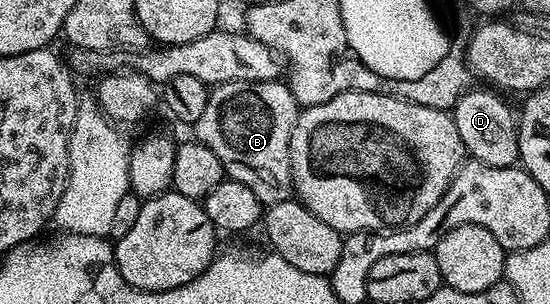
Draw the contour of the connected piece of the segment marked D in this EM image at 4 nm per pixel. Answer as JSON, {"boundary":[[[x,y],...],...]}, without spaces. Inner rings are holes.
{"boundary":[[[469,89],[451,108],[454,125],[458,125],[458,137],[462,137],[465,152],[475,162],[495,167],[515,167],[520,163],[520,132],[518,119],[508,108],[503,94],[492,89],[476,91]],[[496,94],[496,95],[495,95]],[[504,98],[504,99],[503,99]]]}

